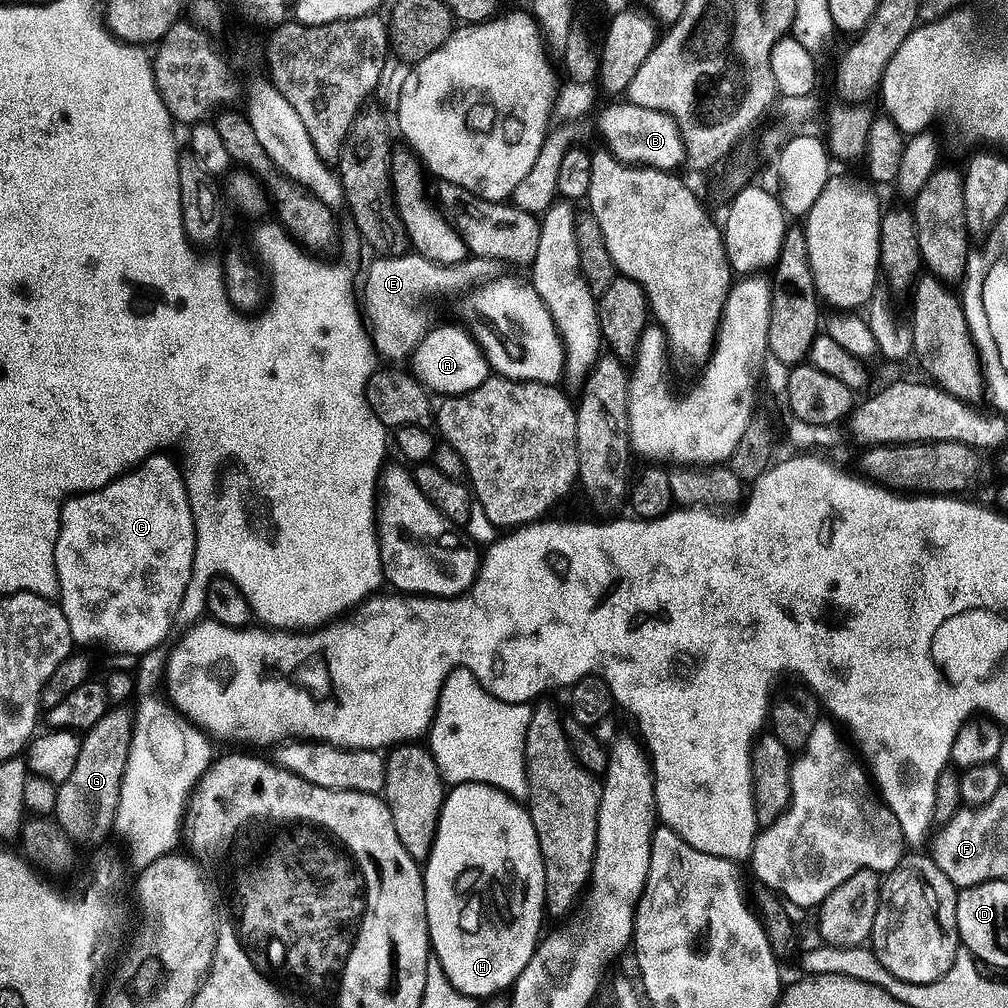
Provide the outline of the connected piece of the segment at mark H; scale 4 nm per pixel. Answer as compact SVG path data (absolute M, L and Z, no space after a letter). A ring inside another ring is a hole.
M461 784L453 787L444 797L444 809L440 814L440 825L436 830L436 838L432 843L432 852L428 855L422 868L424 874L424 889L426 890L426 918L430 930L430 942L432 943L432 956L440 963L444 976L449 980L451 987L464 995L484 1002L489 998L499 997L500 992L507 993L519 978L530 960L534 958L536 948L542 941L544 920L546 921L546 866L542 858L542 846L538 842L538 834L534 830L532 815L521 801L507 796L502 790L491 788L485 784Z

